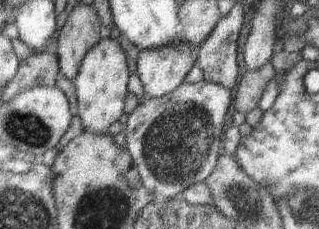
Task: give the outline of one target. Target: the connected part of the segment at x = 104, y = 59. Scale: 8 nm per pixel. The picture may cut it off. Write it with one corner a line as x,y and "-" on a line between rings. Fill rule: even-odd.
106,32
103,37
82,60
77,76
73,80
75,85
78,117
84,126
84,130
91,134
107,133
107,128
117,122
123,116
125,108
125,96
129,93
129,69
127,68
127,56
120,43
110,38

